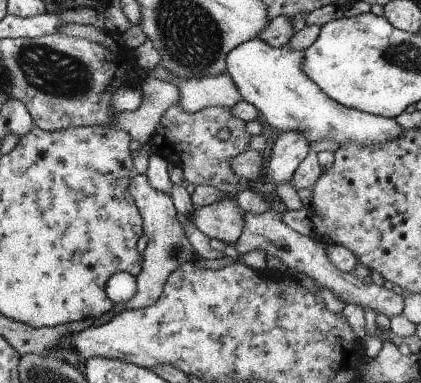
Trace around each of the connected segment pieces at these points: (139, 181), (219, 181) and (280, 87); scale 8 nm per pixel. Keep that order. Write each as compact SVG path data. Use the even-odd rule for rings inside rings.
M144 174L131 175L127 193L140 215L142 234L147 237L147 244L141 255L140 272L135 276L135 295L125 304L125 309L141 309L158 300L167 278L184 263L193 260L195 252L185 238L183 227L176 220L176 211L167 193L152 188Z
M176 100L176 104L160 116L155 131L149 136L148 146L155 155L183 171L184 183L209 185L219 191L238 193L249 190L248 182L231 173L228 161L248 149L246 144L251 136L245 133L244 126L241 120L230 116L226 107L206 107L190 114L183 112ZM220 128L229 130L227 140L217 140L215 133ZM239 183L242 188L237 185Z
M250 39L226 55L226 74L240 95L240 100L253 106L261 115L263 128L276 135L298 133L307 145L329 140L338 145L353 142L368 148L402 136L401 128L393 117L381 117L343 107L318 90L301 73L303 51L288 50L286 47L270 48L265 41Z

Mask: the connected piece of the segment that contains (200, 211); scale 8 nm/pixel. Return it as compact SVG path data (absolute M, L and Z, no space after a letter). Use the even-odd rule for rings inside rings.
M225 199L195 208L189 218L207 238L233 246L242 230L242 214L235 202Z

